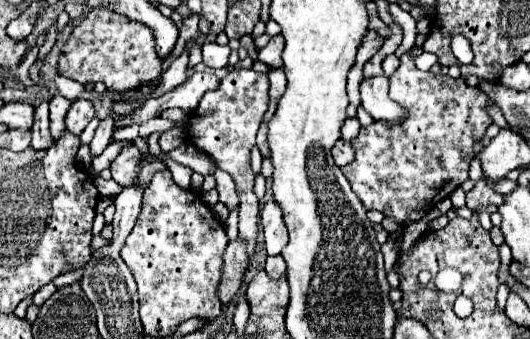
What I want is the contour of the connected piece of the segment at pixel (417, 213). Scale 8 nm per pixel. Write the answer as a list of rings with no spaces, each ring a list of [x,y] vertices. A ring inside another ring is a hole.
[[[411,51],[401,55],[399,61],[401,63],[397,71],[389,77],[389,93],[393,101],[405,105],[409,117],[401,127],[387,125],[385,129],[377,129],[377,123],[361,127],[359,137],[351,143],[355,149],[355,159],[343,167],[343,175],[349,179],[353,193],[361,199],[367,211],[383,211],[387,217],[407,225],[425,217],[435,207],[435,203],[449,197],[453,189],[457,189],[467,179],[469,163],[475,157],[473,145],[485,135],[493,121],[485,111],[487,95],[479,87],[469,87],[461,77],[449,79],[447,75],[435,75],[433,71],[419,71]]]

